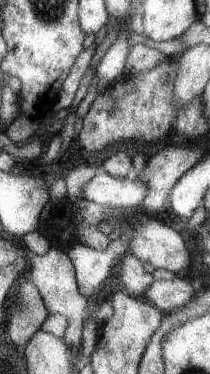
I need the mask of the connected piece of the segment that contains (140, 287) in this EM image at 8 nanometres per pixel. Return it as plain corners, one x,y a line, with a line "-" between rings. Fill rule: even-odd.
125,254
123,258
117,260
117,264
113,266
113,276
119,278
119,282
125,286
125,290
133,296
133,298
141,298
147,290
147,286
151,286
155,280
151,278
151,274
147,274
141,266
143,262
139,262
133,254

